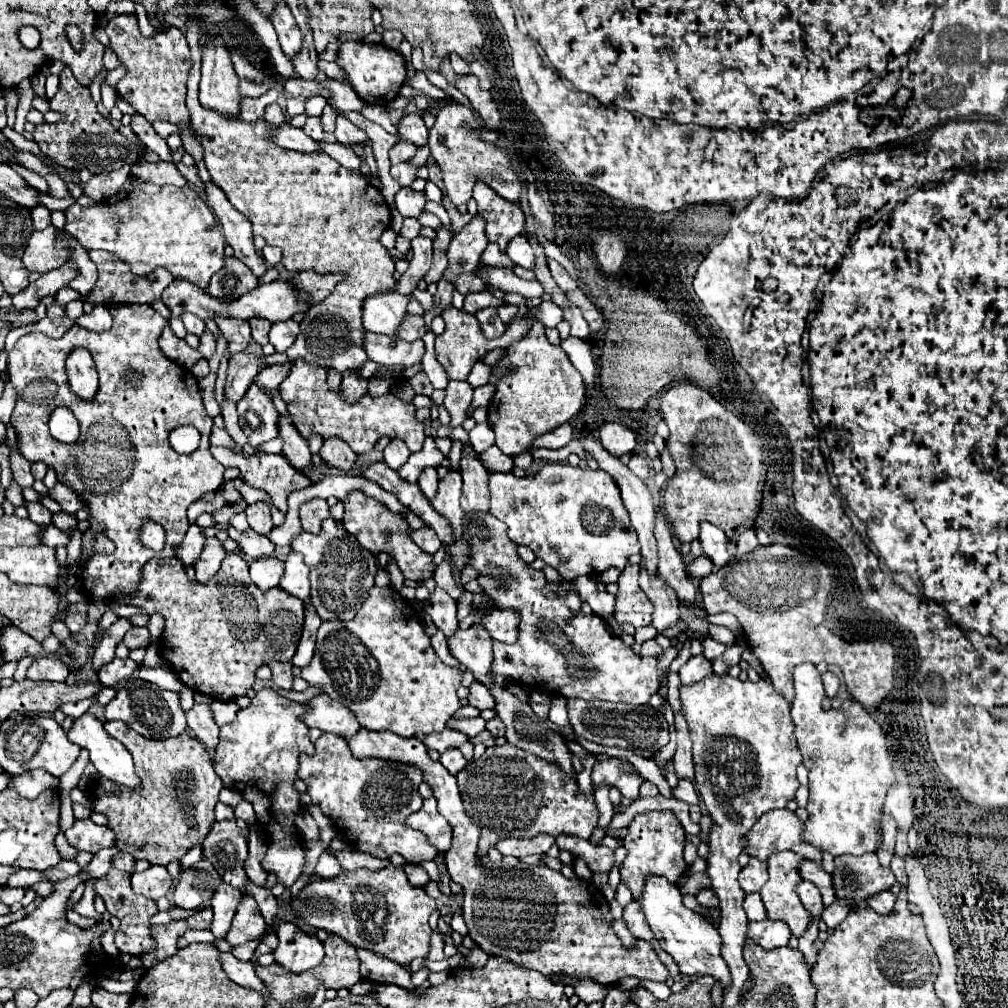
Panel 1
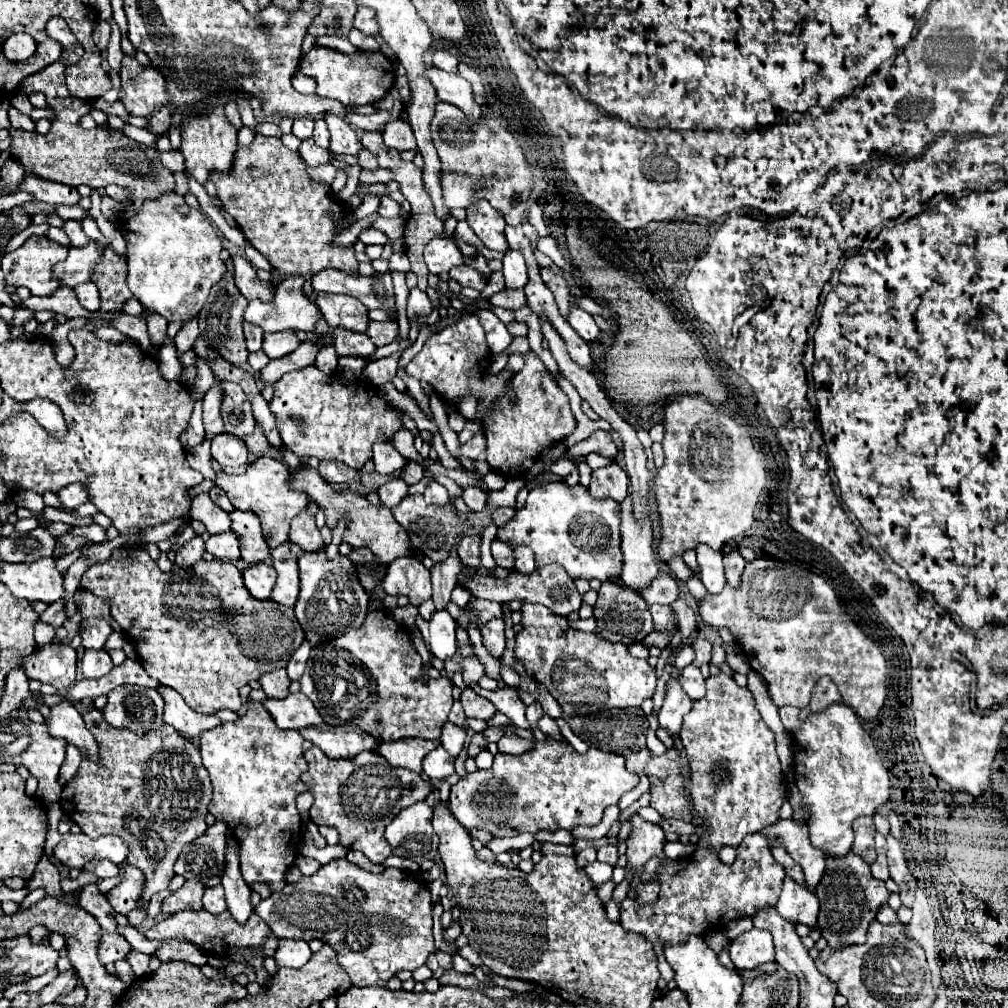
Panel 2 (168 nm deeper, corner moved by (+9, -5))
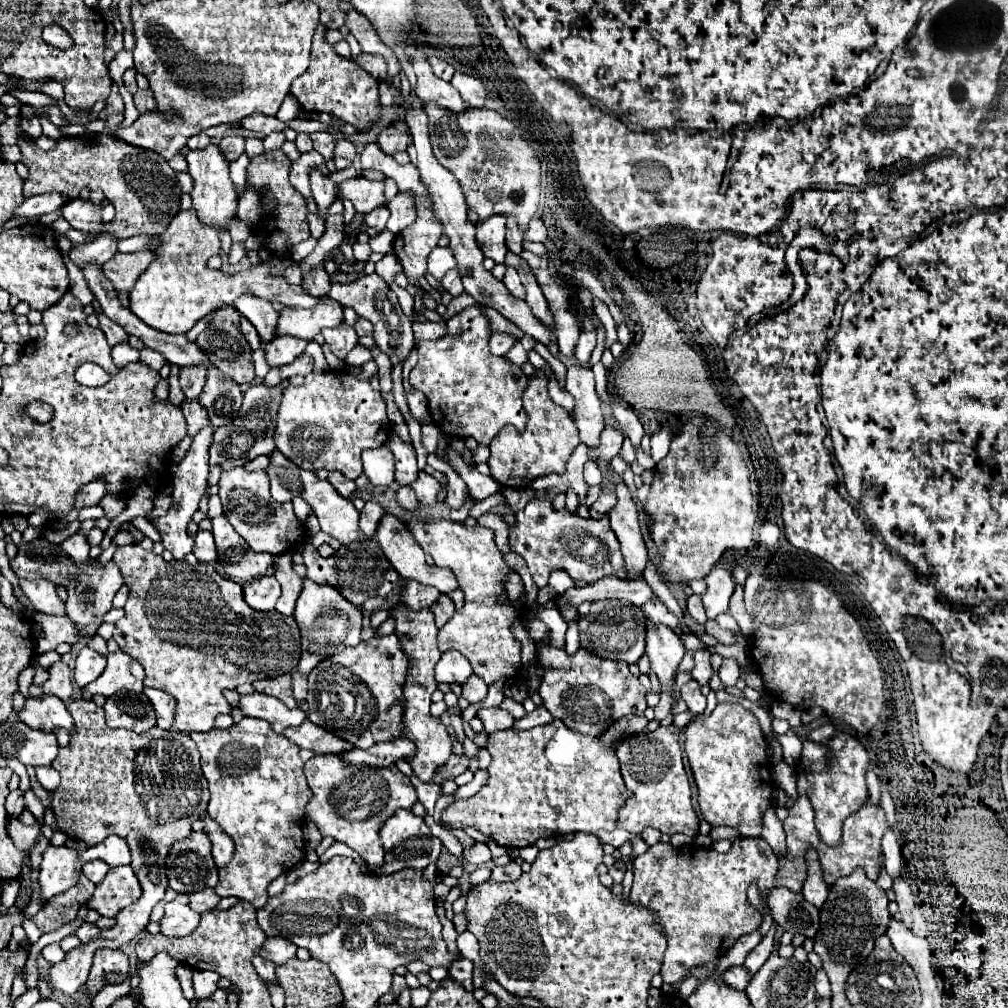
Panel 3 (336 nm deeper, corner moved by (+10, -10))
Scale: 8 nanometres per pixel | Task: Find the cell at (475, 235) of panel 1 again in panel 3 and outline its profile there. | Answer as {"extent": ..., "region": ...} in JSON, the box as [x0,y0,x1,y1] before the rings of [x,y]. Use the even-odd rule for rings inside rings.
{"extent":[427,246,455,280],"region":[[[437,246],[431,254],[429,254],[429,260],[427,260],[427,270],[433,278],[441,280],[445,276],[447,270],[455,268],[455,256],[451,256],[451,250],[449,248],[441,248]]]}

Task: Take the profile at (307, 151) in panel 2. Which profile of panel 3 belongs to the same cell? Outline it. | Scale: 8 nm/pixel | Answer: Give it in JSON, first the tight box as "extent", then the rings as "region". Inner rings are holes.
{"extent":[309,168,337,218],"region":[[[317,168],[311,170],[309,178],[311,178],[311,192],[317,202],[317,216],[325,218],[329,206],[337,200],[337,186],[327,176],[323,176]]]}

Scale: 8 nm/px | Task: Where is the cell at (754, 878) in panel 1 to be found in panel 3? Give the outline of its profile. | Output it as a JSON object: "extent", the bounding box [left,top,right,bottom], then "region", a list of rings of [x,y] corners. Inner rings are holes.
{"extent":[629,838,779,986],"region":[[[763,838],[735,840],[727,854],[719,854],[715,850],[707,850],[701,846],[687,846],[675,852],[671,844],[659,842],[651,846],[645,854],[637,856],[633,860],[635,880],[631,886],[629,900],[653,910],[661,918],[661,924],[665,928],[665,938],[667,938],[665,962],[661,966],[663,982],[671,986],[683,982],[693,968],[715,962],[729,948],[733,948],[733,944],[741,936],[757,930],[761,924],[761,914],[747,902],[747,888],[753,880],[757,880],[761,892],[767,892],[767,888],[771,890],[775,886],[777,870],[779,870],[777,856],[775,852],[771,852],[771,848],[767,848],[767,842]]]}

